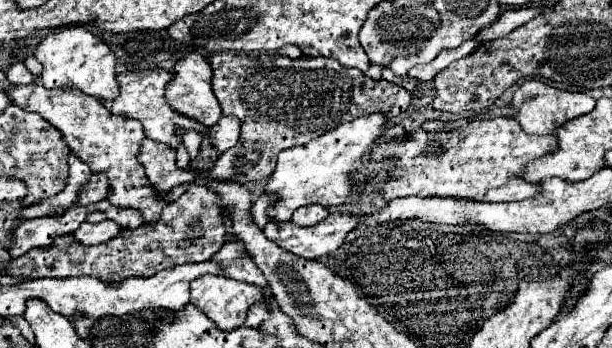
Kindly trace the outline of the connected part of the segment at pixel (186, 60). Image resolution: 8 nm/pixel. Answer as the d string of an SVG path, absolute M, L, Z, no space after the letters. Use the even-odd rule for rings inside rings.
M197 51L187 53L183 59L179 59L179 61L175 63L173 79L171 79L171 83L169 83L169 87L167 87L167 93L165 93L169 105L171 105L175 111L183 113L183 115L201 121L203 125L213 127L213 125L219 121L219 117L221 117L221 107L219 107L217 97L213 95L211 77L213 77L213 71L211 71L211 67L209 67L209 61L207 61L201 53L197 53Z

